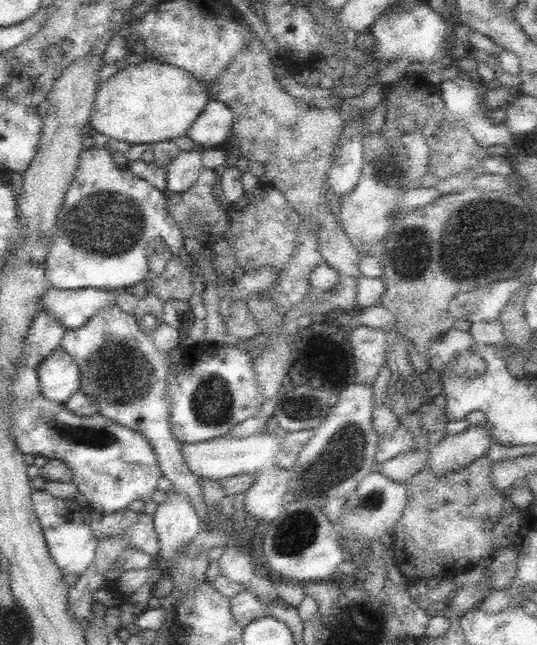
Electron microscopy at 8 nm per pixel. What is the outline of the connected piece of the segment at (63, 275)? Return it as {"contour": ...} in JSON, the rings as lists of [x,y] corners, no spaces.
{"contour":[[[106,147],[82,151],[72,182],[68,185],[52,230],[52,244],[46,256],[46,281],[59,290],[104,288],[116,291],[145,282],[149,275],[146,244],[162,238],[176,257],[183,248],[184,235],[167,209],[167,196],[147,180],[136,176],[126,166],[120,167],[110,159]]]}

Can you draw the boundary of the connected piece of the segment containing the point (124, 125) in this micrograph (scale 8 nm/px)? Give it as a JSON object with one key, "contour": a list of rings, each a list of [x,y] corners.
{"contour":[[[146,57],[144,62],[125,66],[111,77],[100,81],[88,126],[91,132],[100,132],[110,139],[123,141],[126,145],[170,141],[174,137],[187,135],[188,128],[204,110],[208,101],[205,87],[189,72]]]}

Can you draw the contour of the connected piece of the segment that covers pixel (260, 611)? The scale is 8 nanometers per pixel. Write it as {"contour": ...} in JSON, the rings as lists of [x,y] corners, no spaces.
{"contour":[[[250,588],[230,599],[231,613],[236,622],[245,627],[247,624],[264,616],[271,616],[275,603],[266,604]]]}

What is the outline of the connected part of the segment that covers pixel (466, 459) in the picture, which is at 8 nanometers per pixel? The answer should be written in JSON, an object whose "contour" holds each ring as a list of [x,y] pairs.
{"contour":[[[480,424],[470,425],[457,434],[446,434],[437,444],[428,447],[427,468],[438,476],[464,468],[486,454],[491,440],[487,427]]]}

